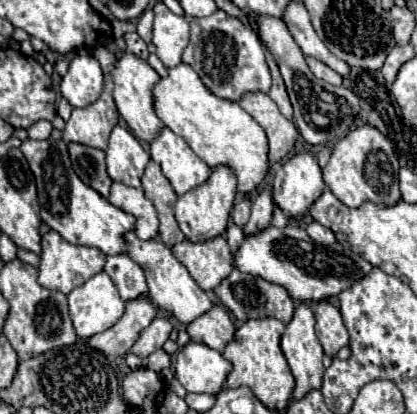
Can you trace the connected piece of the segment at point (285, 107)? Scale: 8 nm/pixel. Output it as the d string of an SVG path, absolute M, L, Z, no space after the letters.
M267 55L267 65L269 65L269 71L271 71L271 77L273 77L273 85L269 89L269 97L277 103L279 111L291 119L293 117L293 109L291 109L291 103L289 103L289 97L287 97L287 91L285 91L285 83L281 81L281 75L279 75L279 69L277 65L273 65L273 57Z

